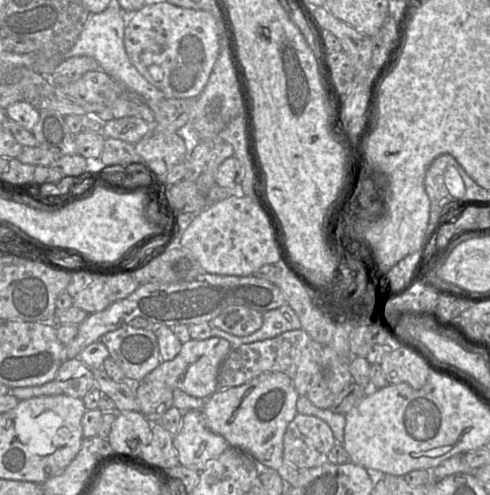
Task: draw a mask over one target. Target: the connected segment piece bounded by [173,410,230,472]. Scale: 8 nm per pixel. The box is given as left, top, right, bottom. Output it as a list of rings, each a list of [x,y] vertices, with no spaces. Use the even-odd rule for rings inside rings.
[[[201,410],[182,413],[182,422],[173,438],[173,446],[178,453],[180,465],[201,472],[230,445],[222,436],[207,428]]]

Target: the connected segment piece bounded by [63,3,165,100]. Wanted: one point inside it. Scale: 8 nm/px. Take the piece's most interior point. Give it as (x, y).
(102, 37)

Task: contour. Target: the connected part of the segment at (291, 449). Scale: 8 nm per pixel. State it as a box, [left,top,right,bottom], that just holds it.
[283,414,336,469]

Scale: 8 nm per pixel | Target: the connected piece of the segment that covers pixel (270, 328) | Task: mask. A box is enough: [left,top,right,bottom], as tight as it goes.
[222,304,301,347]

